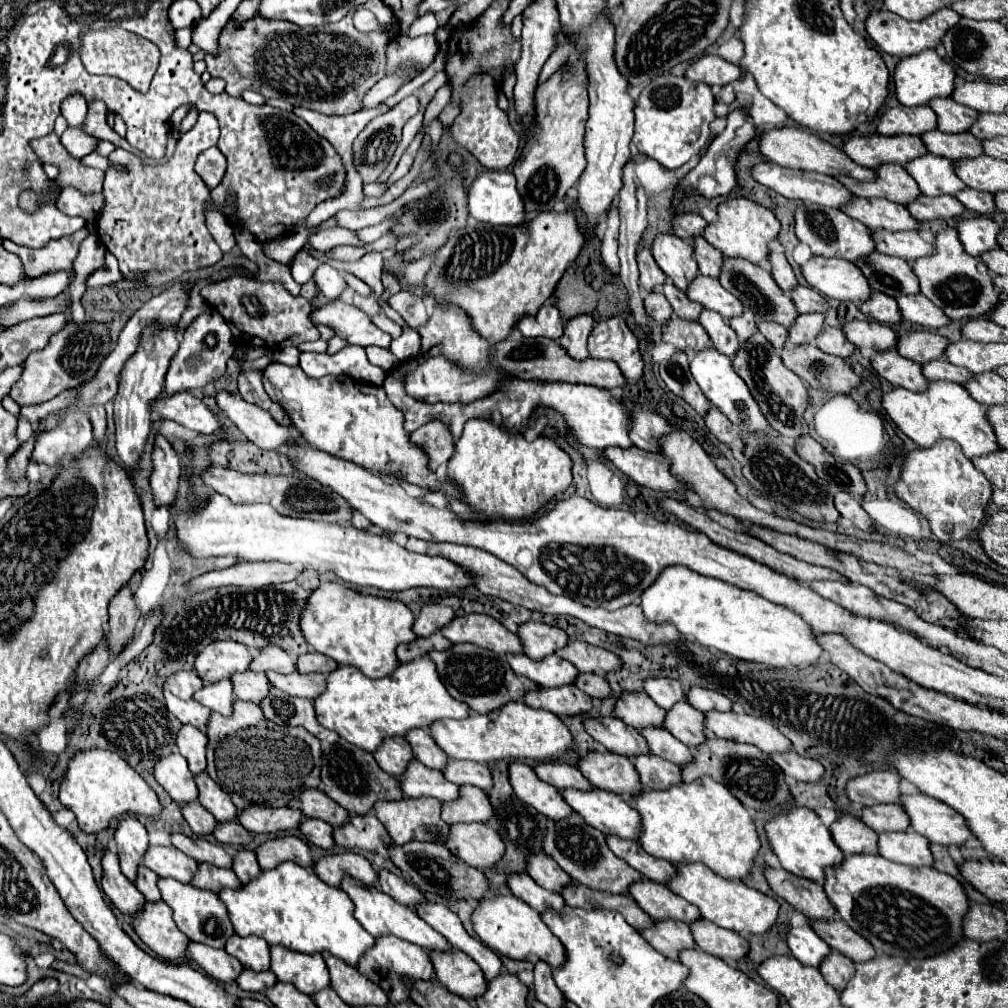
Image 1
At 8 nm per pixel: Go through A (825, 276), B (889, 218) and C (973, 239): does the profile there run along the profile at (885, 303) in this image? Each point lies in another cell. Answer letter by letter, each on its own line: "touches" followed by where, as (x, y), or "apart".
A: touches (867, 299)
B: apart
C: apart

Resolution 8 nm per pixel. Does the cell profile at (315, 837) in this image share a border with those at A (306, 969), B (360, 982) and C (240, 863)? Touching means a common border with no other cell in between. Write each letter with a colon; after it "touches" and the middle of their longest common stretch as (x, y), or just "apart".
A: apart
B: apart
C: apart

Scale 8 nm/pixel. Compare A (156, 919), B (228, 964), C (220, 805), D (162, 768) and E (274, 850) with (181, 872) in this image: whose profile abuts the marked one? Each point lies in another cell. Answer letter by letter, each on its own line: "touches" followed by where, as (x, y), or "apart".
A: apart
B: apart
C: apart
D: apart
E: apart

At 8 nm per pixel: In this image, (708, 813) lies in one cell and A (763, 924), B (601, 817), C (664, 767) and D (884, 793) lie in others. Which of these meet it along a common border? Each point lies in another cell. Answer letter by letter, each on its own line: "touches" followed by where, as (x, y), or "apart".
A: touches (711, 870)
B: touches (640, 818)
C: touches (665, 789)
D: apart

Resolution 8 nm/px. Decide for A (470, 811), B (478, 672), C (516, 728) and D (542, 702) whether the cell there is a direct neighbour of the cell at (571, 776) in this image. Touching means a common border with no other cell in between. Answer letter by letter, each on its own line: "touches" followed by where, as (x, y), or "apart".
A: apart
B: apart
C: touches (549, 760)
D: apart

